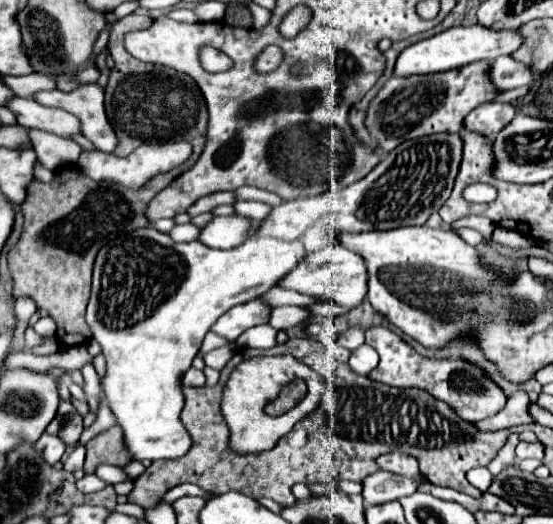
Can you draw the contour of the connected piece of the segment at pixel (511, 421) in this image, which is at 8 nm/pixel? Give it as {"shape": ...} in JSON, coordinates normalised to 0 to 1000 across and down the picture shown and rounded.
{"shape":[[[931,748],[906,786],[899,786],[888,798],[877,798],[877,802],[863,805],[859,813],[870,824],[899,824],[899,821],[917,821],[917,817],[942,813],[942,809],[960,809],[967,802],[957,794],[953,775],[957,775],[953,752],[949,748]]]}

